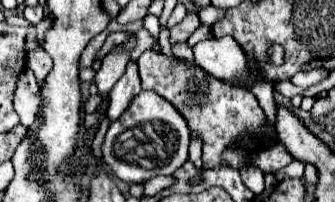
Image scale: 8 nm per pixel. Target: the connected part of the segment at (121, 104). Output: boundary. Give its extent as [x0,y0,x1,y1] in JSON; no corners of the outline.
[107,61,141,121]

